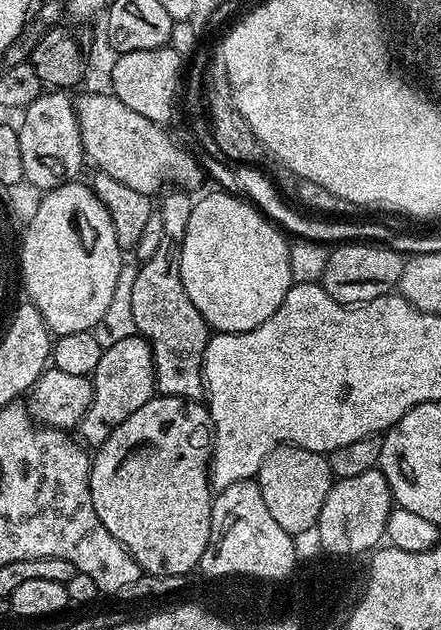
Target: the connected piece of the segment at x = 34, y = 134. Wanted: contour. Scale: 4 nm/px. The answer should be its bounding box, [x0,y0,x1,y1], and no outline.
[18,89,86,192]

